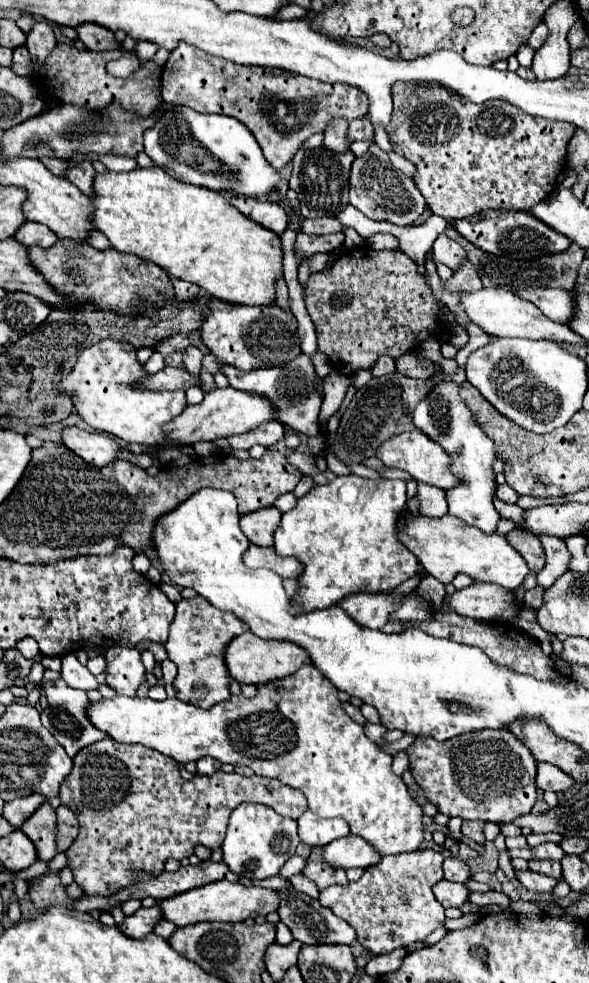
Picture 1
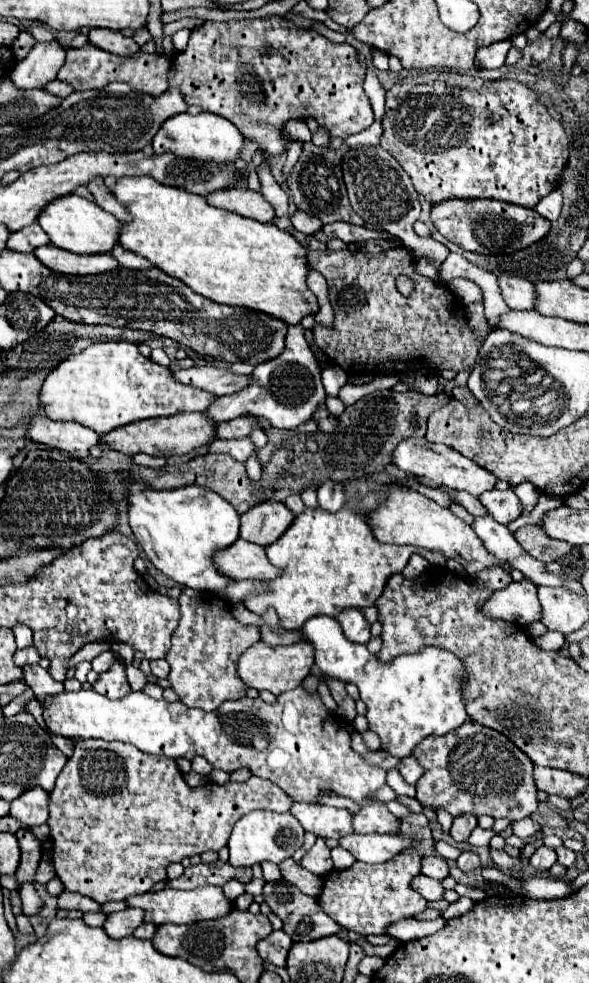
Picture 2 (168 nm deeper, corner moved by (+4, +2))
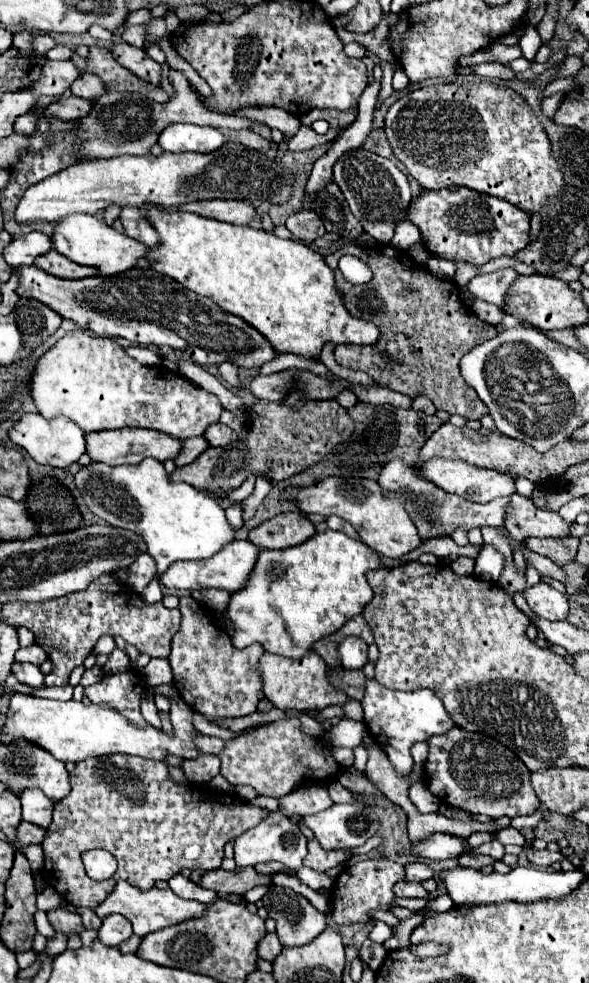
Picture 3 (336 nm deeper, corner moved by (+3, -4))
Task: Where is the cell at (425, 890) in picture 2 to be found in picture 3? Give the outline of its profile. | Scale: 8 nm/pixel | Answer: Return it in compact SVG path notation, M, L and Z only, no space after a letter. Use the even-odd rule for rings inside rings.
M401 880L393 886L393 892L395 896L405 896L405 898L427 898L427 890L417 884L417 882L407 882L407 880Z

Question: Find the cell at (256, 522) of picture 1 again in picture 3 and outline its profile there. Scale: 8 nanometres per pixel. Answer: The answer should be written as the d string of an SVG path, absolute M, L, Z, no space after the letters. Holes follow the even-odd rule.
M283 512L249 532L249 540L259 548L289 548L303 544L315 534L315 526L301 512Z

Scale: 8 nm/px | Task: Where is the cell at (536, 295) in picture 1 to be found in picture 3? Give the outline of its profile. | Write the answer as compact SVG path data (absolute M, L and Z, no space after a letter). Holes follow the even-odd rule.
M503 268L491 274L477 274L467 282L467 290L479 300L503 306L505 294L511 288L515 278L517 278L517 272L513 268Z

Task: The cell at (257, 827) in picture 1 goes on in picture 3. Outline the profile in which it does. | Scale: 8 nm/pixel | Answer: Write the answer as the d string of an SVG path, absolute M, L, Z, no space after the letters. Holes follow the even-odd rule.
M269 812L267 818L263 818L255 828L249 828L235 840L235 862L237 866L255 866L261 862L277 860L289 868L301 870L303 858L307 854L307 838L301 834L299 826L283 816L281 812Z

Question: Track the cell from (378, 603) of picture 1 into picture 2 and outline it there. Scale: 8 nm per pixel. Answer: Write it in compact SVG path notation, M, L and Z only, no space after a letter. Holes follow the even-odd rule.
M346 608L336 616L336 620L342 624L342 630L350 640L362 642L362 644L366 644L370 640L370 636L372 636L370 624L364 618L360 608Z

